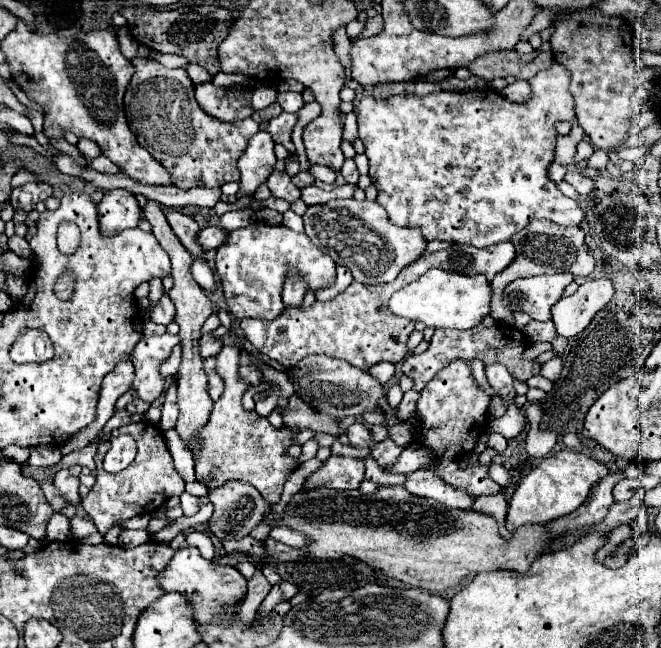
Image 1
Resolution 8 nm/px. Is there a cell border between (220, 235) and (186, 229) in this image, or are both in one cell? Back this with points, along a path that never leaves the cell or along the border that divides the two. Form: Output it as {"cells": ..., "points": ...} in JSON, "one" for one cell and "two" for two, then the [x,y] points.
{"cells":"two","points":[[199,229],[198,233],[196,234],[196,242],[202,247],[202,250],[205,251]]}

